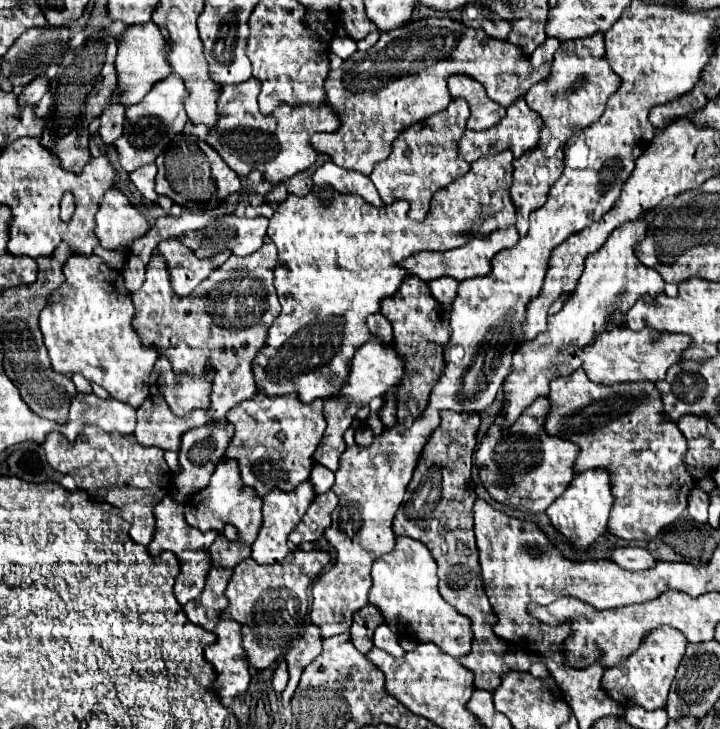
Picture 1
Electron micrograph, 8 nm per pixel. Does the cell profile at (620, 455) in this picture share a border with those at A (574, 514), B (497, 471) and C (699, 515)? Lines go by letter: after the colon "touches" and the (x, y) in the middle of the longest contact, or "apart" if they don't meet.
A: touches (611, 488)
B: touches (560, 437)
C: touches (688, 500)

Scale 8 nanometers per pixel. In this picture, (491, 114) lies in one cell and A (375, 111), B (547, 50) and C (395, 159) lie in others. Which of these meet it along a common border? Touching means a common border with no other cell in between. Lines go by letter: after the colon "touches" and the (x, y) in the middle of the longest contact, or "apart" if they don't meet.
A: touches (479, 82)
B: apart
C: touches (468, 107)

